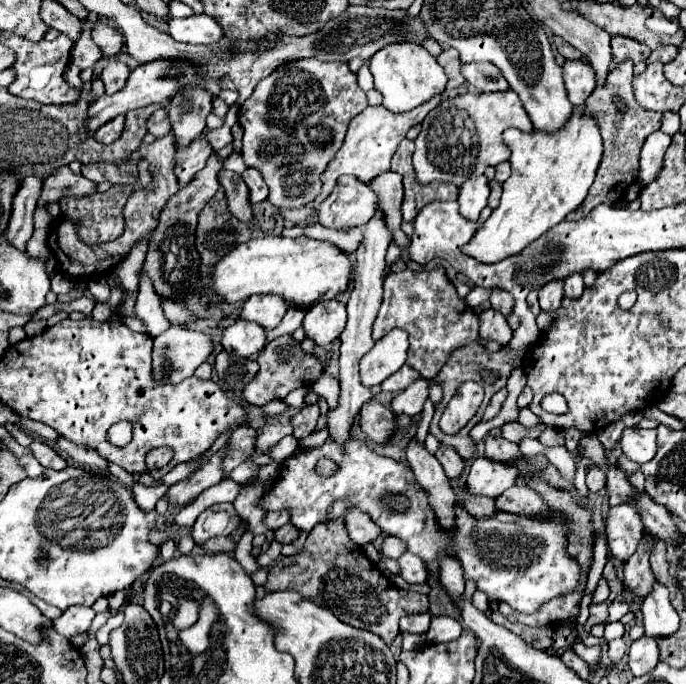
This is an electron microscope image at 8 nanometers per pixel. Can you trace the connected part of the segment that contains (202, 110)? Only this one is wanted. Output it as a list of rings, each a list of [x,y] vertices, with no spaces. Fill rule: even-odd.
[[[185,87],[171,99],[167,111],[179,149],[189,147],[201,135],[205,119],[211,113],[211,99],[213,95],[201,87]]]

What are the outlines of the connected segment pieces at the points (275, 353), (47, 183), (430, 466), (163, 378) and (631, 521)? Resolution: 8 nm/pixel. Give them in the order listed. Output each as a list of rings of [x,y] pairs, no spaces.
[[[283,335],[281,339],[273,339],[273,343],[267,343],[263,347],[263,351],[257,357],[259,363],[259,373],[255,375],[255,379],[245,387],[243,391],[243,399],[251,405],[259,405],[263,407],[265,403],[277,399],[277,397],[285,397],[287,393],[291,393],[297,387],[303,385],[313,385],[319,375],[323,373],[323,363],[321,359],[317,359],[311,353],[305,353],[301,349],[301,343],[293,339],[293,335]]]
[[[61,167],[53,175],[43,179],[39,207],[49,207],[53,203],[59,203],[59,199],[65,195],[83,197],[83,195],[93,195],[93,193],[97,193],[95,181],[73,173],[69,167]]]
[[[415,437],[409,441],[407,449],[407,463],[411,465],[419,485],[429,493],[429,503],[435,509],[437,521],[443,529],[453,527],[453,507],[457,503],[457,495],[451,489],[451,483],[433,453],[427,451],[425,443],[417,441]]]
[[[171,325],[165,333],[153,339],[153,379],[157,383],[171,383],[177,385],[183,379],[191,377],[195,369],[207,361],[213,353],[213,341],[209,335],[201,331],[193,331],[189,327],[175,327]]]
[[[629,503],[617,505],[609,509],[609,517],[605,519],[605,523],[609,537],[609,553],[619,561],[629,559],[637,551],[645,531],[639,513]]]

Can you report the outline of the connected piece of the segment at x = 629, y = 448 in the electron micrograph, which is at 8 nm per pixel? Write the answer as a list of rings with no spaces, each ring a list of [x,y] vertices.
[[[625,429],[621,437],[623,453],[635,463],[647,463],[657,453],[655,429]]]

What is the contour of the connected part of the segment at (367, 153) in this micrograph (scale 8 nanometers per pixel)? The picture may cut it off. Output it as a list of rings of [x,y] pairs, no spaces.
[[[435,95],[433,99],[429,99],[429,103],[423,103],[421,107],[415,107],[413,111],[405,111],[405,113],[393,113],[393,111],[389,111],[389,109],[383,107],[383,105],[367,107],[365,111],[361,111],[361,115],[357,115],[357,117],[349,123],[349,131],[347,131],[347,137],[345,137],[343,147],[339,149],[339,153],[335,155],[335,159],[329,163],[327,171],[321,175],[323,189],[321,189],[319,197],[315,199],[315,203],[321,203],[321,201],[331,193],[331,189],[335,187],[335,181],[337,181],[341,175],[355,175],[357,179],[361,179],[363,183],[367,183],[367,181],[371,181],[375,175],[389,171],[389,163],[391,163],[393,151],[397,151],[397,147],[399,147],[399,143],[405,139],[407,131],[409,131],[413,125],[421,123],[421,121],[425,119],[425,115],[427,115],[431,109],[435,109],[441,101],[443,101],[443,95]]]

